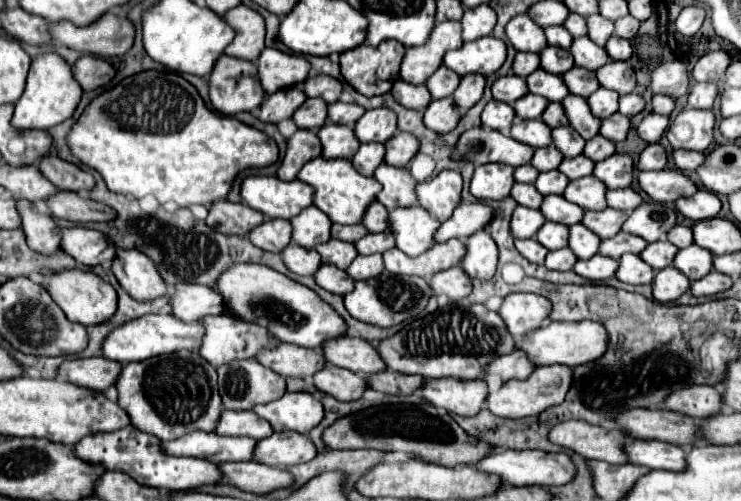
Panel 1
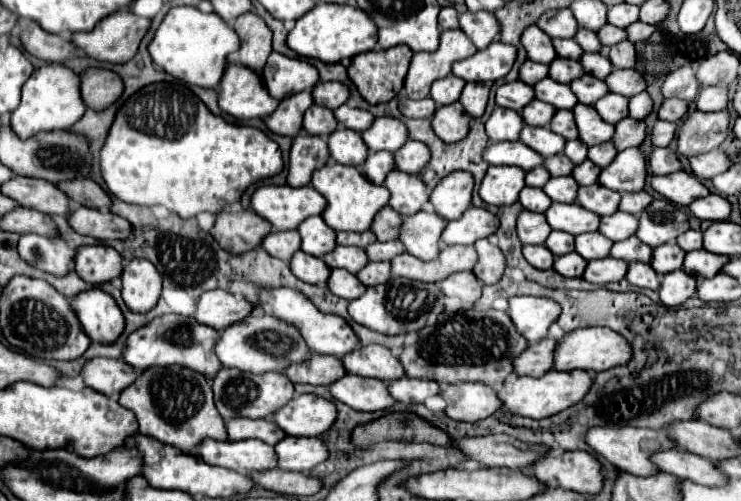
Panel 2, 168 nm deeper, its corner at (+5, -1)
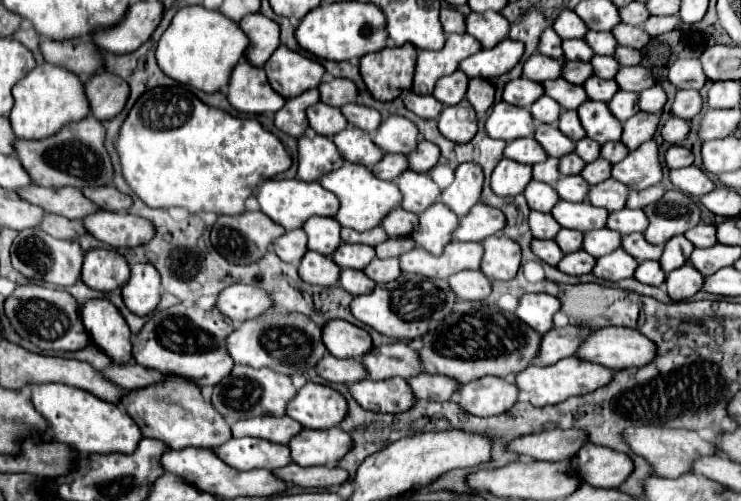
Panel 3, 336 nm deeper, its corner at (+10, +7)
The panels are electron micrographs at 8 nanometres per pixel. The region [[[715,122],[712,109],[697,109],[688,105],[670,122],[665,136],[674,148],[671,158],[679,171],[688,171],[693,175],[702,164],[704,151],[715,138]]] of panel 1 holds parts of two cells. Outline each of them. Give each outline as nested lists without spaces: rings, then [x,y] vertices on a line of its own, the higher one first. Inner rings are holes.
[[[686,106],[667,127],[665,136],[670,146],[677,149],[704,152],[712,144],[715,135],[715,116],[712,109]]]
[[[677,149],[672,152],[671,156],[672,162],[679,171],[688,171],[690,175],[693,175],[696,168],[702,164],[705,153],[694,150]]]

